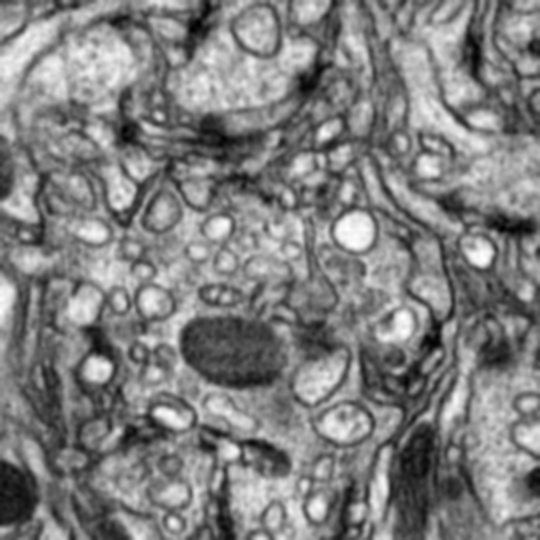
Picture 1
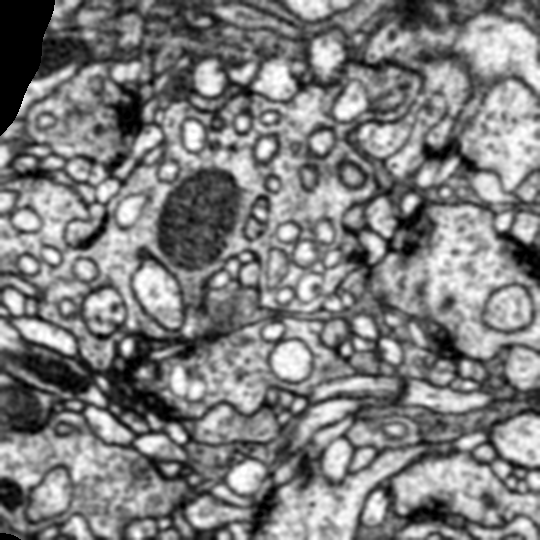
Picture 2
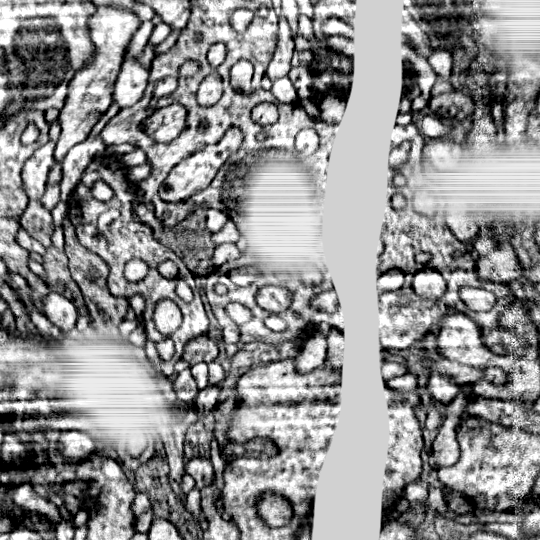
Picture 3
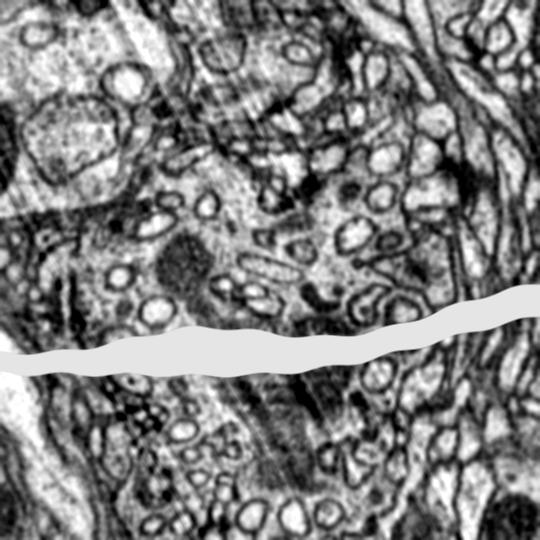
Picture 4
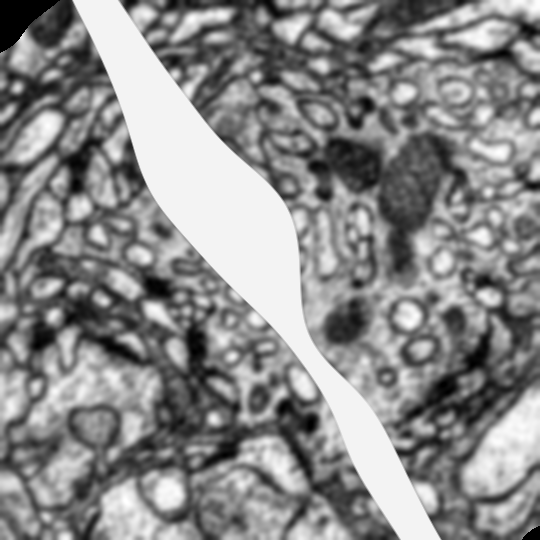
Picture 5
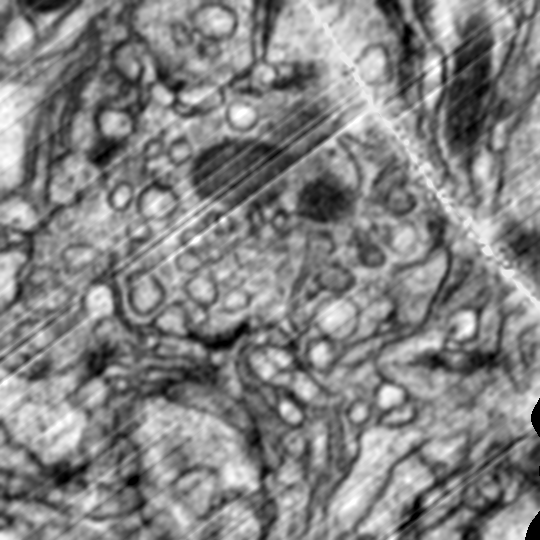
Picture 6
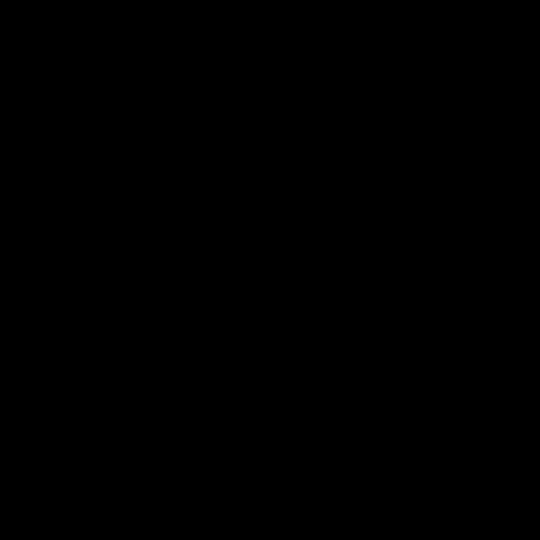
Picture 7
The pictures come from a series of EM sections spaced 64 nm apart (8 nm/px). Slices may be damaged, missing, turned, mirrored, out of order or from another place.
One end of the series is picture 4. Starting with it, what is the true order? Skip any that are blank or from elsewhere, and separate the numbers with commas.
4, 5, 6, 1, 2, 3

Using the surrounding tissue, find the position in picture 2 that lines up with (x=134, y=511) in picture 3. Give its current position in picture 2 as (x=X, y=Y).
(x=464, y=458)

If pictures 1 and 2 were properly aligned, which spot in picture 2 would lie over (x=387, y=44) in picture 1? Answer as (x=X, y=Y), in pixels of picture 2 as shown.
(x=466, y=433)

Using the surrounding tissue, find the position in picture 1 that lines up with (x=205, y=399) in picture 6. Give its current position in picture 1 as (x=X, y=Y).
(x=246, y=122)

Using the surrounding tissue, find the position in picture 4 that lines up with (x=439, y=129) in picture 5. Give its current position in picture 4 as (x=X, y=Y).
(x=303, y=477)

